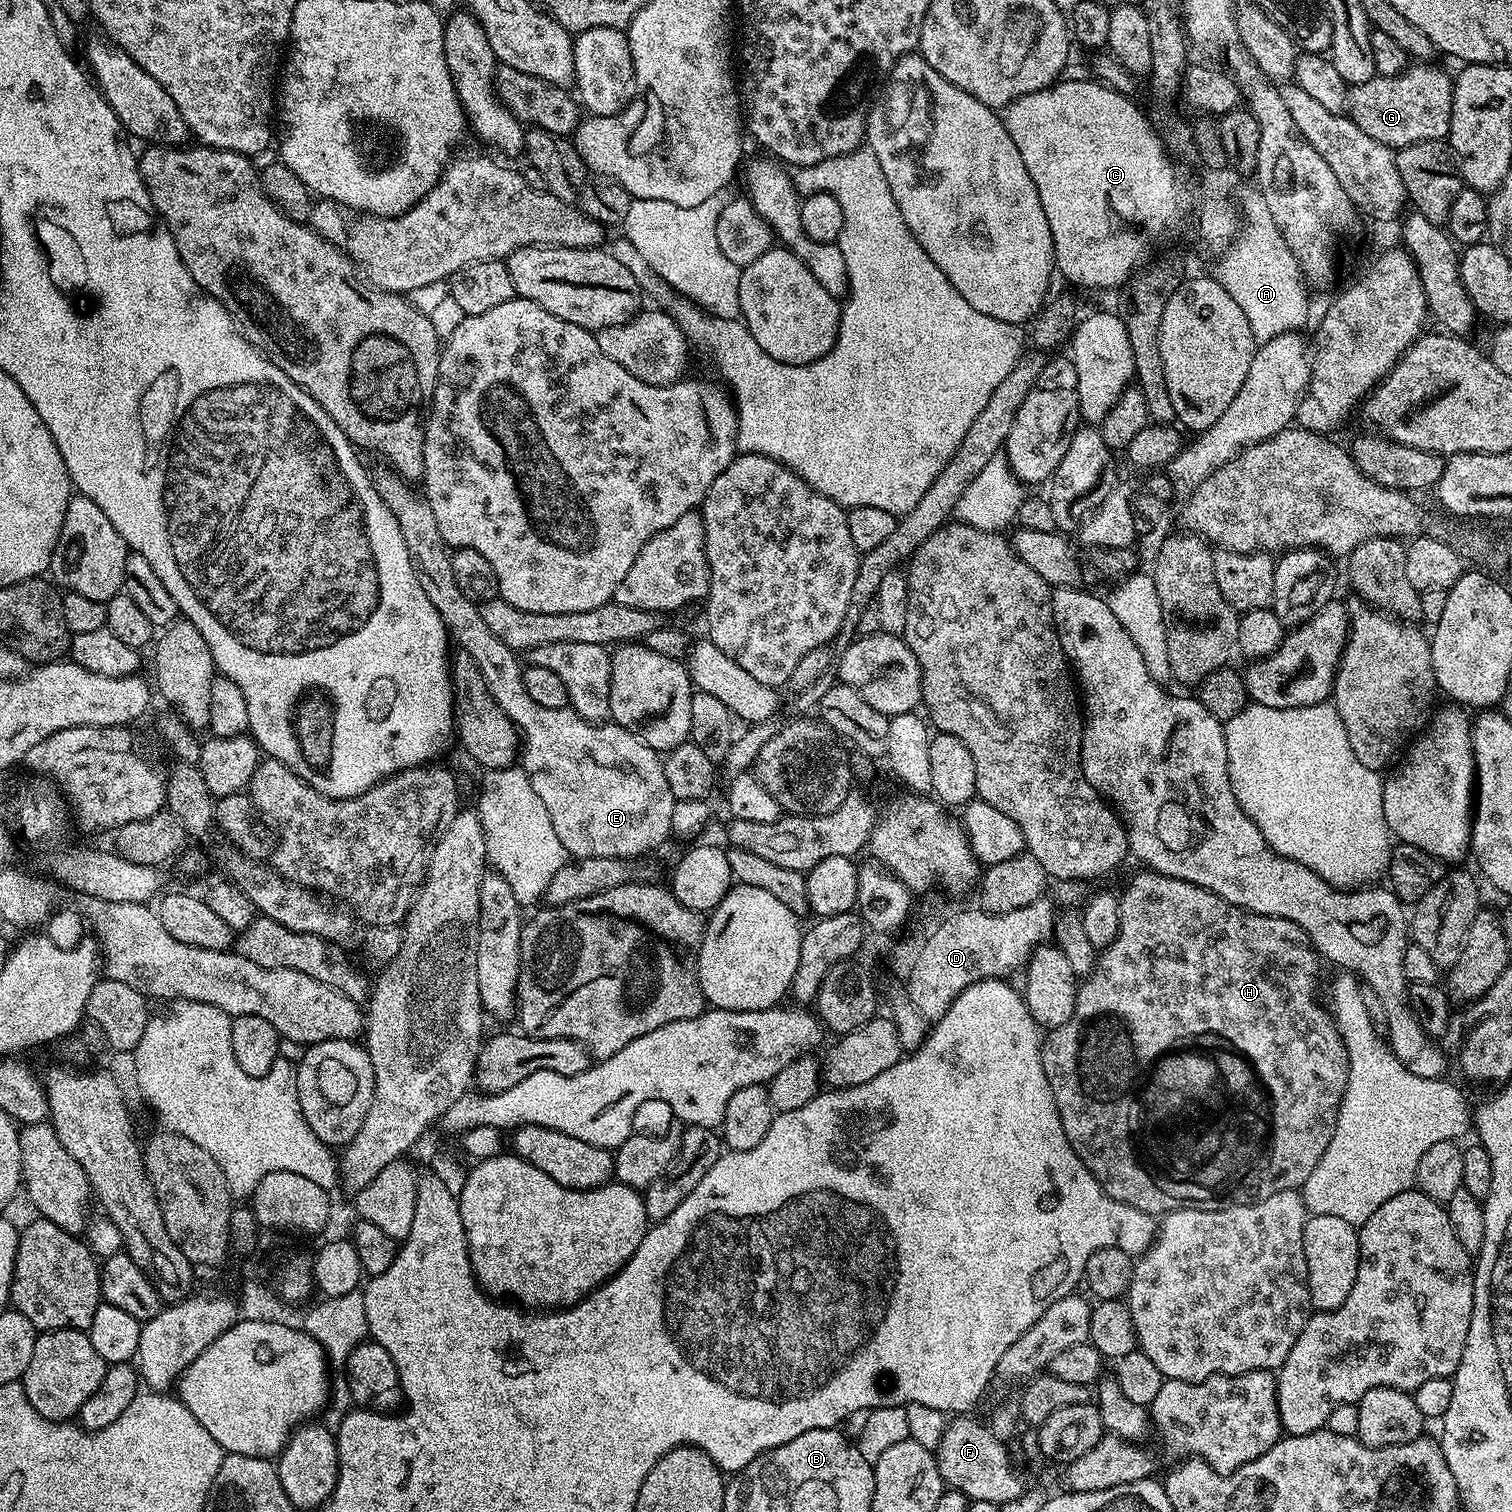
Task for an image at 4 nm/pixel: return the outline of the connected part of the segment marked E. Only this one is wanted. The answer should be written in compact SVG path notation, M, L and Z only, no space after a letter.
M385 471L385 476L376 476L374 490L380 495L380 503L389 508L402 530L402 539L406 541L406 550L410 550L412 564L418 573L418 582L422 582L422 590L426 590L426 598L434 602L440 617L448 627L448 635L456 640L459 647L470 658L474 658L474 666L482 674L486 682L486 690L502 706L506 718L515 726L519 739L522 741L522 767L530 778L530 786L542 798L542 806L546 806L546 814L550 814L550 822L554 825L554 834L558 834L558 842L567 850L572 858L640 858L643 852L656 848L664 839L672 836L670 817L674 814L676 799L670 794L670 786L666 783L664 762L661 753L655 752L646 742L642 742L630 730L611 722L593 722L582 719L571 707L550 710L550 706L538 706L530 694L526 694L524 685L524 668L519 664L517 653L513 652L506 642L494 638L493 632L487 628L486 621L476 601L466 598L462 590L458 590L458 582L454 582L454 570L450 570L452 557L450 549L444 543L438 530L438 522L434 522L434 510L430 510L427 500L419 491L416 492L411 483L395 472Z

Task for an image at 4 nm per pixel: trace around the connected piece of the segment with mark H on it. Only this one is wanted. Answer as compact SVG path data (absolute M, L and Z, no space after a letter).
M1143 871L1134 873L1129 878L1124 892L1119 893L1120 909L1118 910L1118 918L1120 921L1118 922L1118 934L1097 955L1096 964L1092 967L1092 971L1083 977L1082 983L1077 987L1074 1012L1070 1014L1070 1018L1066 1022L1062 1022L1062 1026L1051 1029L1043 1037L1040 1045L1042 1070L1046 1070L1046 1082L1050 1082L1050 1090L1054 1094L1054 1102L1062 1122L1062 1130L1066 1130L1066 1138L1070 1142L1074 1154L1078 1154L1078 1158L1082 1158L1086 1170L1090 1170L1090 1174L1094 1174L1094 1178L1102 1186L1102 1190L1106 1190L1106 1194L1110 1194L1110 1198L1114 1198L1118 1202L1126 1202L1126 1206L1134 1206L1143 1212L1163 1214L1173 1212L1179 1208L1218 1210L1219 1208L1229 1208L1231 1204L1251 1204L1253 1200L1261 1200L1270 1194L1278 1194L1287 1188L1299 1189L1306 1182L1306 1178L1310 1178L1314 1166L1318 1166L1318 1162L1330 1142L1332 1130L1336 1125L1336 1111L1340 1108L1340 1099L1346 1090L1346 1078L1348 1077L1348 1055L1336 1025L1332 1022L1332 1013L1325 1005L1323 1008L1322 1005L1316 1004L1316 975L1320 972L1320 964L1322 965L1321 957L1313 948L1312 943L1308 941L1308 935L1298 925L1286 918L1254 914L1226 902L1208 888L1194 886L1190 882L1178 878L1163 876L1161 872Z

